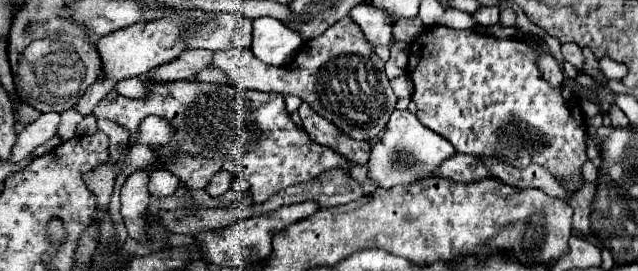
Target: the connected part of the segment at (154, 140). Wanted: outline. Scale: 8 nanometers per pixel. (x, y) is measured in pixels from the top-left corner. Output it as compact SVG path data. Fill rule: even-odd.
M147 115L141 121L137 137L133 141L139 145L147 145L147 147L163 147L173 139L173 135L175 135L175 127L171 125L167 117Z

